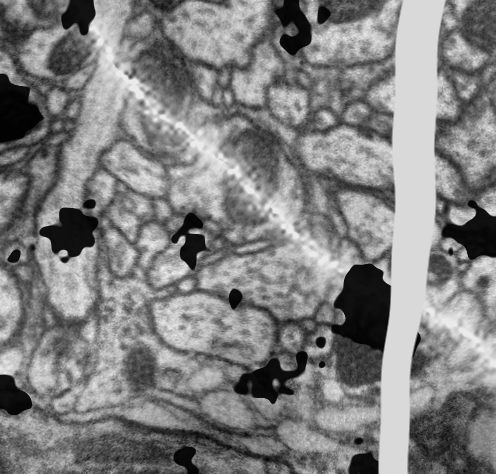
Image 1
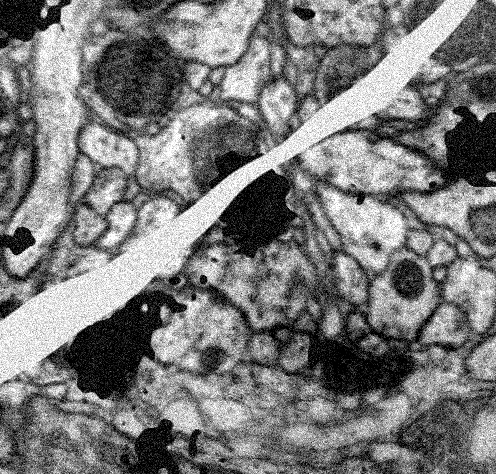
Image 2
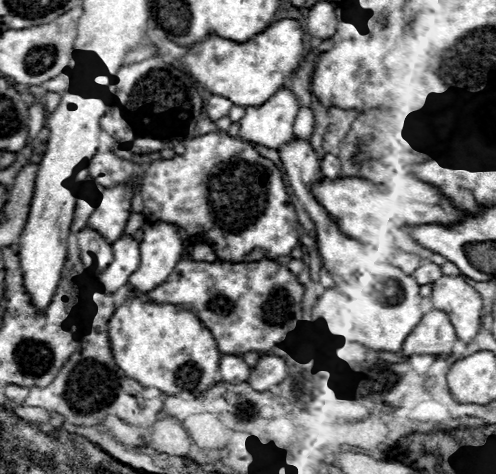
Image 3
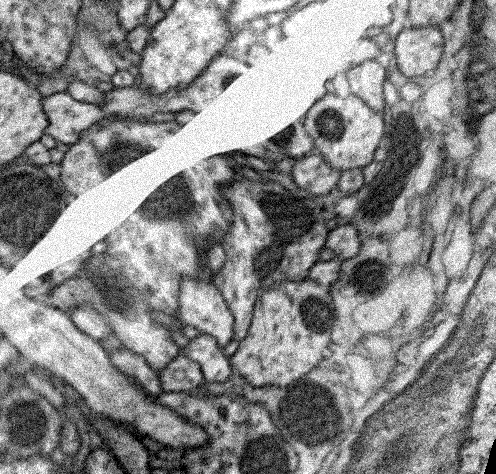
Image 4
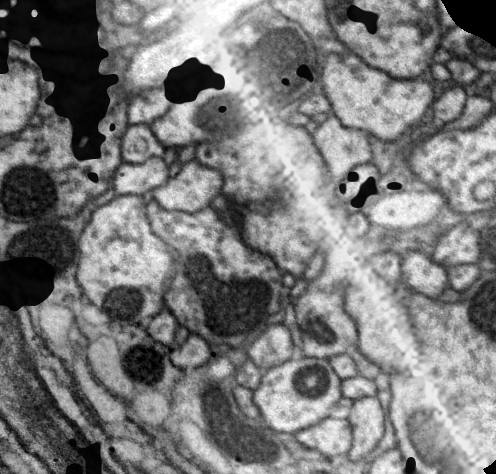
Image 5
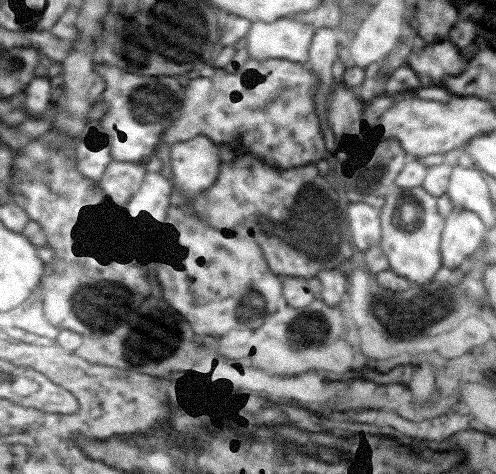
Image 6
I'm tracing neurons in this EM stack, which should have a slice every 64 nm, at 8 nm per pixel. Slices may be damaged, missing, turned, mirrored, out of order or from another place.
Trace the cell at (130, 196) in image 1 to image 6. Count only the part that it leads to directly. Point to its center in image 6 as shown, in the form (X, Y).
(143, 106)

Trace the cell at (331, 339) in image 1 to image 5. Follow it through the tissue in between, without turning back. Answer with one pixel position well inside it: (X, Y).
(195, 352)

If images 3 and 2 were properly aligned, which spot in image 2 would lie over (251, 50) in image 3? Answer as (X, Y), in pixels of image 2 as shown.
(226, 9)

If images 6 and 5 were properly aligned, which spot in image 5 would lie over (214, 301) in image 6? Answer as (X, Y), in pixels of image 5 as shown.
(105, 272)

